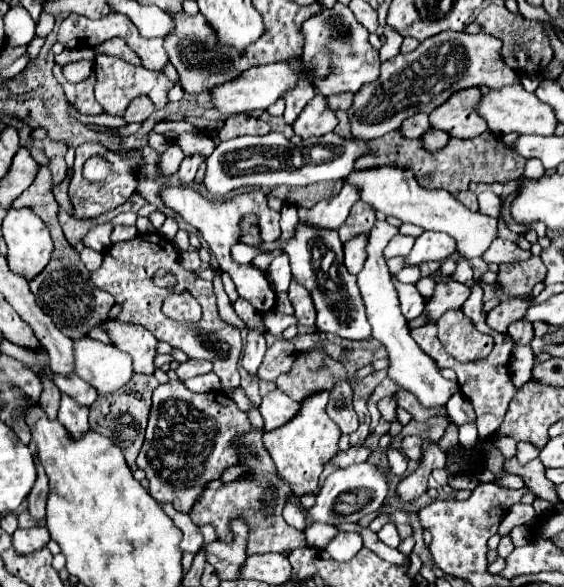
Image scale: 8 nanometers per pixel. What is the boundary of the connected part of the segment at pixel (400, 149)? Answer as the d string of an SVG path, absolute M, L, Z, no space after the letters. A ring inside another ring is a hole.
M399 129L389 131L383 137L365 141L369 143L369 153L365 157L359 157L355 161L355 169L369 169L369 167L383 167L383 165L393 165L393 167L405 167L415 171L415 179L423 183L423 187L429 189L447 189L449 193L455 195L455 199L461 199L461 203L473 211L477 211L475 195L469 191L471 181L483 181L483 183L493 183L493 181L509 181L509 179L519 179L523 175L523 165L525 159L521 159L517 153L511 149L505 149L501 139L487 131L485 135L479 135L475 139L449 139L447 147L439 151L427 151L423 149L421 139L407 139L399 133Z

